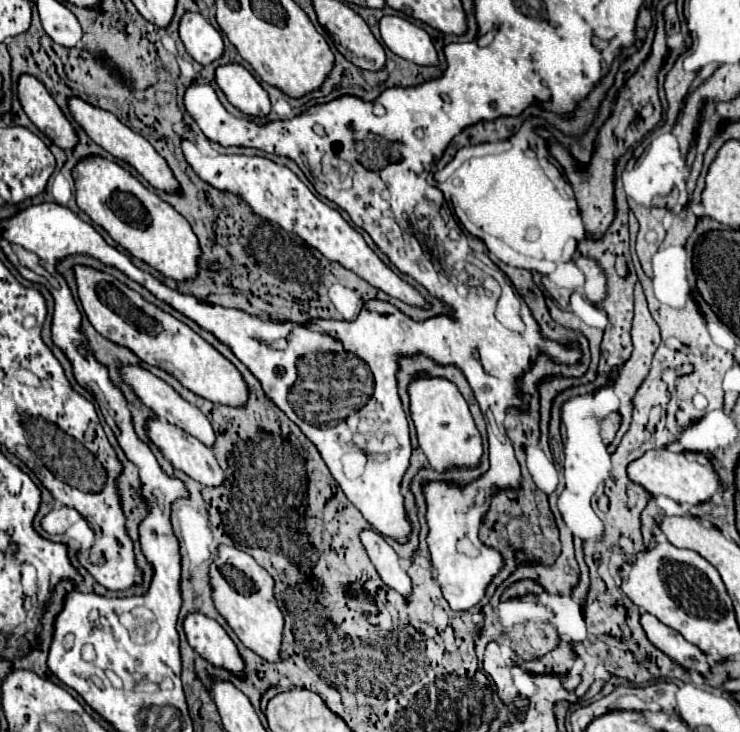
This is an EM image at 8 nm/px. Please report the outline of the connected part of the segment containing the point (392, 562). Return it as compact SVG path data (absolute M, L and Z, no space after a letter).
M369 529L361 533L361 541L379 573L379 577L383 579L383 583L391 589L395 589L397 593L401 593L403 597L409 597L413 587L411 587L411 577L407 575L407 571L403 569L397 553L385 543L385 539Z

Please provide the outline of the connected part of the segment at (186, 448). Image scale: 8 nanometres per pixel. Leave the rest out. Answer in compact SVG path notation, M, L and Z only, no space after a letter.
M155 419L147 423L147 433L175 469L181 469L207 487L225 483L225 471L219 467L213 451L201 441L195 441L189 433L183 433L183 429L175 429L175 425L167 425L163 419Z

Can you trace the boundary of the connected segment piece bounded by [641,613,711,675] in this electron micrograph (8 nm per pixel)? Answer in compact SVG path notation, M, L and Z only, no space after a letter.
M641 613L641 625L649 637L649 641L667 653L675 663L679 663L687 671L697 671L699 675L709 675L711 667L707 663L705 653L683 639L681 633L663 625L657 617L649 613Z

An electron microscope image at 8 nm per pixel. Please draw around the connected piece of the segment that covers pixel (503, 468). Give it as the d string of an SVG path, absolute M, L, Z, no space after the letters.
M499 445L499 449L489 449L489 459L491 469L481 479L469 483L467 493L463 493L461 487L447 485L443 481L429 483L423 489L427 499L427 545L433 559L433 573L437 583L443 587L443 597L455 611L469 611L477 607L485 597L485 589L503 567L501 553L481 543L477 531L483 525L485 513L489 511L493 493L503 489L517 491L521 485L521 471L511 445Z

